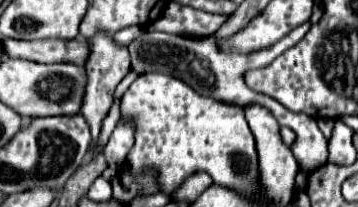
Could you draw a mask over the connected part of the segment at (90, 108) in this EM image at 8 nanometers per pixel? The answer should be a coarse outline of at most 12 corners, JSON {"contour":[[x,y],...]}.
{"contour":[[92,37],[82,115],[96,147],[114,89],[130,69],[126,47]]}

